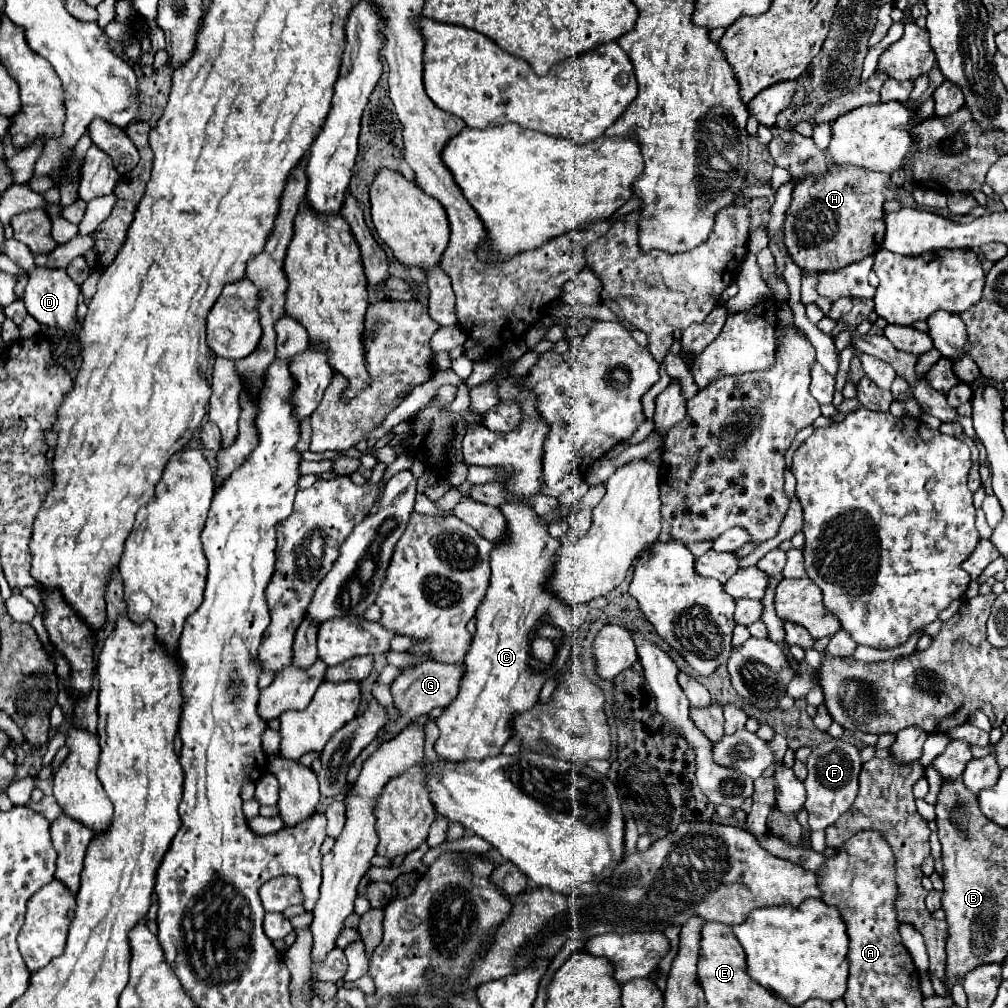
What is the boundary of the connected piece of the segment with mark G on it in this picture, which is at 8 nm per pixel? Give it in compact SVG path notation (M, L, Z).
M423 662L419 664L417 668L407 668L403 670L397 680L391 684L391 694L393 694L393 702L395 706L399 708L401 712L401 718L399 722L393 726L393 724L387 724L385 726L385 736L383 740L391 740L393 734L407 726L413 718L421 716L421 714L429 714L433 708L441 706L449 706L449 702L453 702L459 694L459 686L461 686L461 678L463 678L463 666L461 664L445 664L445 662Z

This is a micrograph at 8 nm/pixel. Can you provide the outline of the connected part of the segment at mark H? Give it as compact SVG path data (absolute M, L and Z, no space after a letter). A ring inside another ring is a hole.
M831 166L823 178L807 176L803 178L793 192L793 202L785 212L785 246L805 272L829 272L845 268L853 262L863 260L865 256L875 254L881 248L885 236L885 210L883 204L887 200L899 200L899 194L891 186L889 174L879 174L865 170L861 166Z

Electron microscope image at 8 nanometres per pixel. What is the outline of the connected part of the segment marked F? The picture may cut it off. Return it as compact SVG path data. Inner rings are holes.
M833 738L823 742L821 746L813 748L807 760L807 802L805 808L809 810L809 828L811 830L827 830L839 816L847 814L853 808L853 802L859 792L859 774L861 774L861 750L841 738Z

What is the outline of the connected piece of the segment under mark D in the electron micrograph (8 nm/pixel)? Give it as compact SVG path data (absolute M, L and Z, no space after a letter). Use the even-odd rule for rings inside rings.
M35 268L29 274L29 282L25 286L23 302L27 312L39 322L47 326L57 326L65 330L67 336L71 336L73 326L75 326L75 312L77 312L77 296L79 296L79 286L69 278L65 268Z

